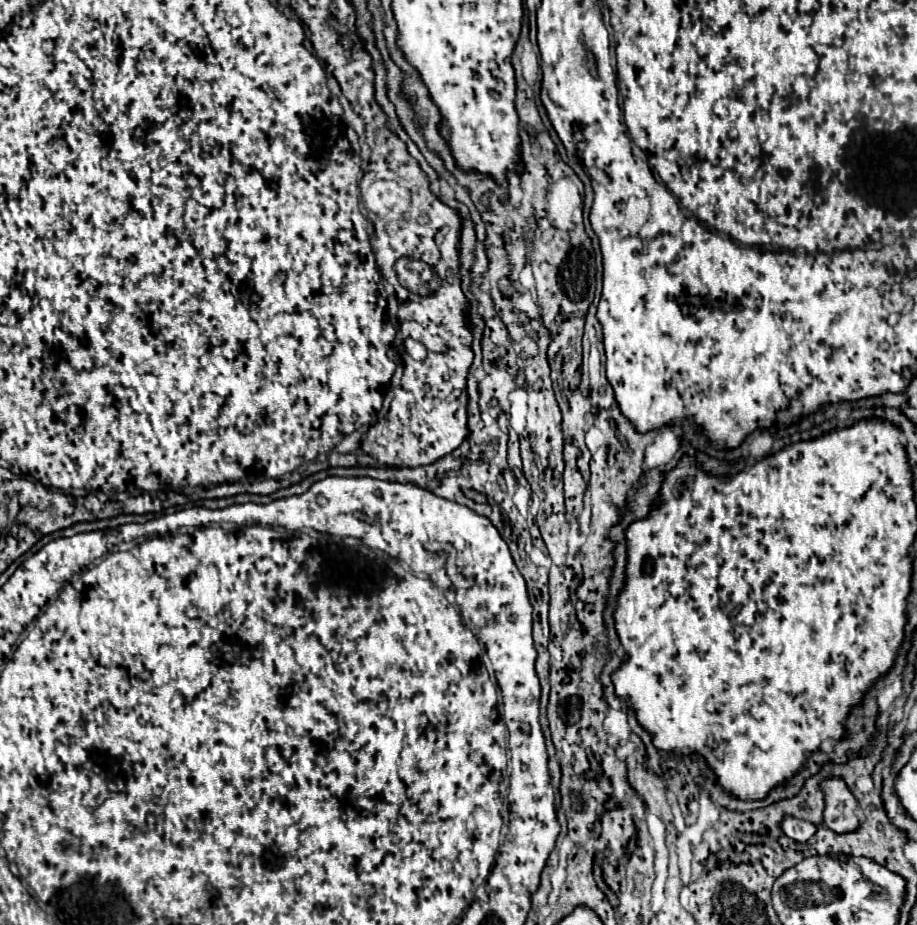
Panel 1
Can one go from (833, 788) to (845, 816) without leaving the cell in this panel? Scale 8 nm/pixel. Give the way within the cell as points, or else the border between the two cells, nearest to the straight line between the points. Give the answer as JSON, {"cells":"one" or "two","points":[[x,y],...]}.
{"cells":"one","points":[[851,801]]}

